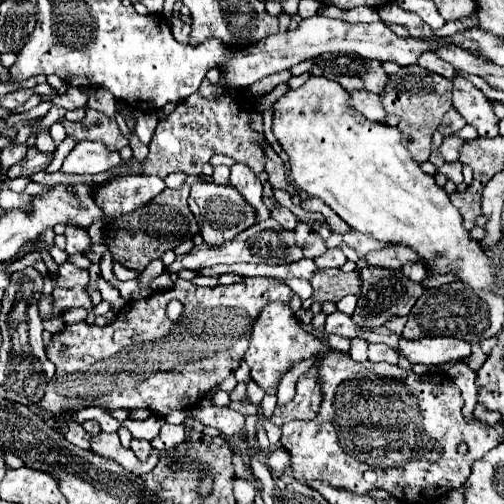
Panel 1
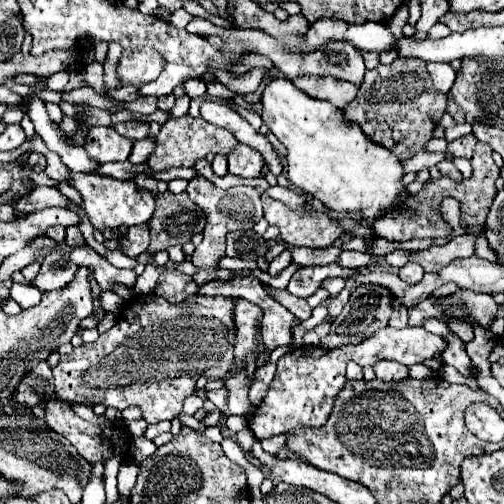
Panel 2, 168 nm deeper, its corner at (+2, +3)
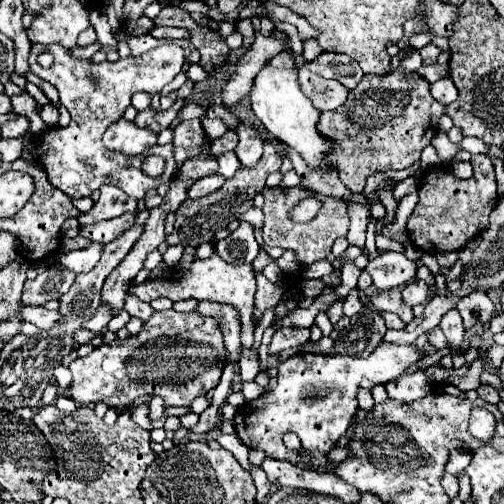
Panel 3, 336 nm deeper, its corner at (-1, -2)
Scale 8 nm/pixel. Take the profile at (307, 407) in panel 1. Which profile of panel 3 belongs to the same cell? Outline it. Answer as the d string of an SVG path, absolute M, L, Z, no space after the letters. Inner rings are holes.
M381 343L367 359L359 357L325 357L313 353L299 353L285 359L279 365L277 387L263 393L255 401L243 403L233 419L237 437L249 447L259 449L267 457L283 459L301 467L325 467L329 463L327 453L345 435L353 415L359 409L357 391L385 385L391 379L405 375L407 367L421 359L413 345ZM293 431L301 439L301 451L291 451L283 445L281 437Z

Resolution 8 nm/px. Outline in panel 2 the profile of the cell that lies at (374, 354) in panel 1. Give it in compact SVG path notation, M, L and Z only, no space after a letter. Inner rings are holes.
M378 360L374 364L374 372L380 380L384 382L390 382L390 380L402 380L408 376L408 368L402 366L400 362L394 362L394 360Z

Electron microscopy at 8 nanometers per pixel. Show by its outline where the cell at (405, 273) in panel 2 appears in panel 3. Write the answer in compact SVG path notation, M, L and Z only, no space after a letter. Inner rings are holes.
M415 281L415 283L405 285L405 289L403 289L403 301L409 307L415 307L415 305L421 305L421 303L427 301L427 293L429 293L429 287L423 281Z

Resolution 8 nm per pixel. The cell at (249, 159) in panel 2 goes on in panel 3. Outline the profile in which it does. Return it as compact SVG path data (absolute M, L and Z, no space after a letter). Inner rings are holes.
M241 121L237 127L237 135L239 135L239 145L235 147L235 153L241 165L255 165L263 153L261 133L249 121Z

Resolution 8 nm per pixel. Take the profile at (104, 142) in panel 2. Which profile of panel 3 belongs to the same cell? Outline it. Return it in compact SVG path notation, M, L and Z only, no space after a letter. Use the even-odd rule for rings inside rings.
M119 119L117 123L109 125L103 135L103 145L113 151L121 151L127 155L139 155L145 149L157 143L157 133L151 129L137 127L133 121Z

